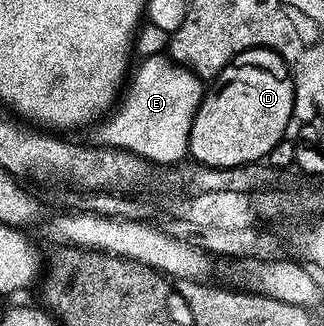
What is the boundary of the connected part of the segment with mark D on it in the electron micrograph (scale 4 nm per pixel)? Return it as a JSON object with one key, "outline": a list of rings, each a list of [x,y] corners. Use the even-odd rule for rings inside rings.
{"outline":[[[252,47],[241,55],[235,56],[230,66],[223,68],[217,78],[208,84],[201,104],[191,121],[189,155],[197,158],[202,168],[226,168],[245,166],[268,160],[271,149],[286,138],[289,122],[294,122],[293,75],[285,64],[285,59],[266,47]]]}

